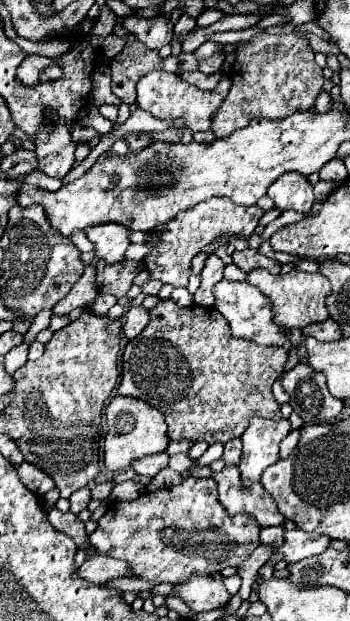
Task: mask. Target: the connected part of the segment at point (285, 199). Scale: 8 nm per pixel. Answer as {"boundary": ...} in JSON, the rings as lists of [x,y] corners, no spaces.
{"boundary":[[[292,171],[288,175],[280,175],[280,179],[272,181],[266,195],[282,211],[294,209],[298,213],[308,213],[312,207],[312,201],[314,201],[312,183],[296,171]]]}

